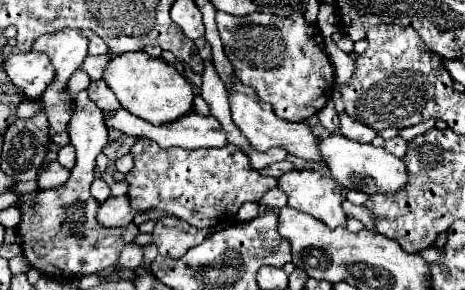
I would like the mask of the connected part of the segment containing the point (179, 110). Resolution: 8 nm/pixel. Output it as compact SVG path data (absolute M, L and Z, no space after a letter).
M146 52L114 56L104 72L104 80L114 90L122 108L154 126L174 122L194 110L194 86L172 64L162 58L152 58Z

